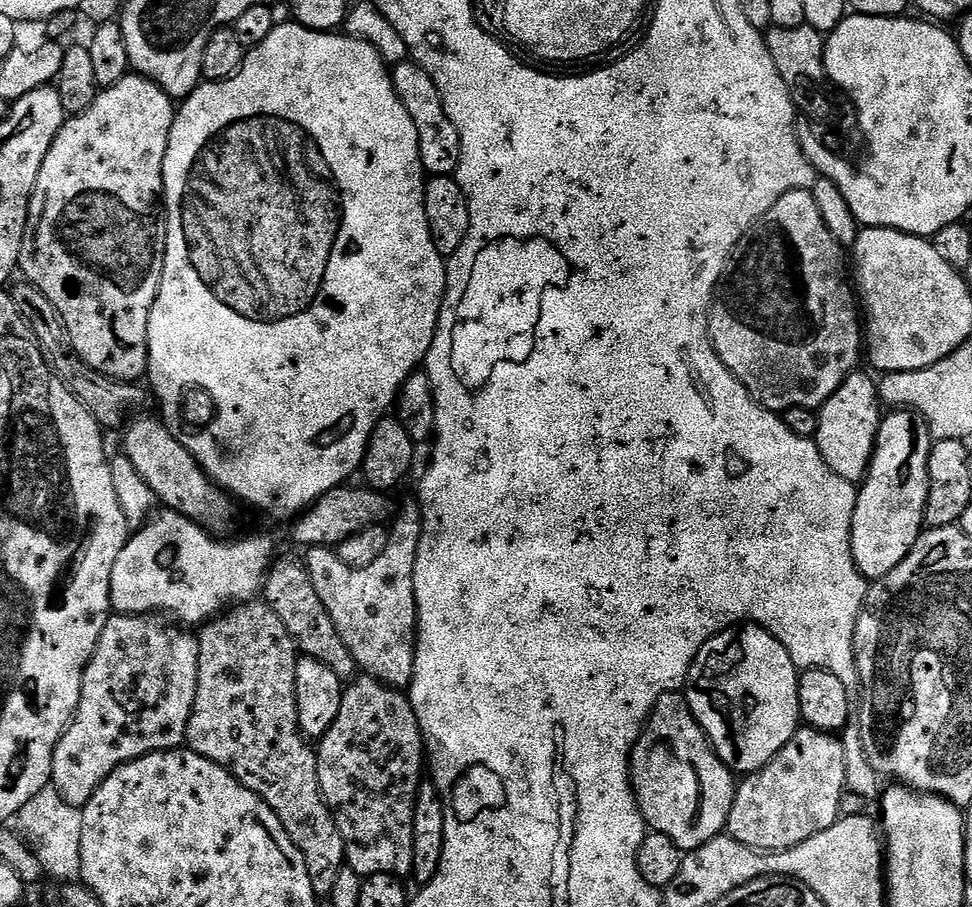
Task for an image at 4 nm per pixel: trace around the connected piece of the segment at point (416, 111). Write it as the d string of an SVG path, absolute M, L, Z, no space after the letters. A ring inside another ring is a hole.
M415 62L395 65L391 73L396 97L400 99L402 106L406 106L406 114L410 114L414 130L418 132L418 150L425 173L429 177L452 176L460 161L460 139L454 130L454 122L450 122L442 106L442 98L438 94L434 78Z

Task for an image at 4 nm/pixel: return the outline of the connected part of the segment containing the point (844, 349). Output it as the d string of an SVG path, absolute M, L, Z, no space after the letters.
M807 188L802 190L790 190L762 214L742 234L738 246L728 259L728 265L724 267L723 274L720 275L720 283L716 286L716 294L712 298L712 307L708 309L708 336L712 340L714 350L718 358L742 382L742 386L752 395L752 399L762 407L768 408L777 414L783 414L794 406L802 406L813 410L819 409L820 405L826 403L842 386L842 382L850 373L857 371L862 364L862 316L858 311L858 296L850 283L850 272L844 269L845 249L841 248L840 243L826 230L826 222L822 222L822 214L818 210L818 204L814 202L811 191Z

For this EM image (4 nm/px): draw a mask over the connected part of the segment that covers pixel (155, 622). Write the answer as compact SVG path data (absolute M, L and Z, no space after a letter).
M156 614L109 615L98 638L98 646L84 667L76 714L52 751L50 784L70 806L83 809L100 783L121 764L128 764L151 752L167 752L169 748L179 748L185 743L198 682L200 649L199 639L188 632L191 631Z

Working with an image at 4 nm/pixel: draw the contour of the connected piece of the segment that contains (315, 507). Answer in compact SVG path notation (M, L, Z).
M341 486L322 494L311 507L305 508L291 521L294 543L304 544L305 549L331 549L346 538L362 531L363 528L384 526L393 519L394 507L392 508L391 502L387 500L389 497L385 493L373 491L367 486L348 487L352 486Z

